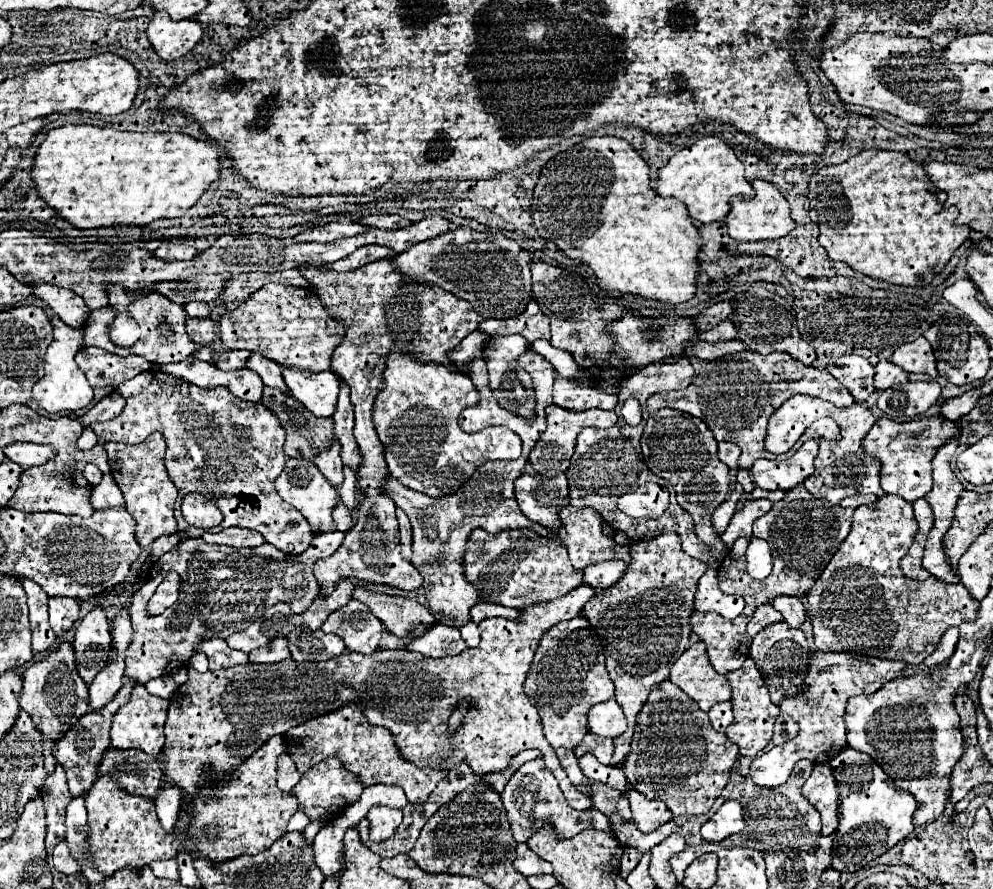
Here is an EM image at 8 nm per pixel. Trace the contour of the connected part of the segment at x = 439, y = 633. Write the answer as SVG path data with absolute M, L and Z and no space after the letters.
M435 623L425 635L415 637L407 643L409 651L421 653L425 657L447 657L447 655L457 655L465 649L465 641L459 635L457 627L449 627L449 625L441 625Z

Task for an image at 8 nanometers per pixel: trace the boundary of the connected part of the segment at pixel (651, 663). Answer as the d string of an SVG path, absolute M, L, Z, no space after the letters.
M663 533L651 541L633 543L631 557L625 575L605 591L603 597L589 601L583 609L583 615L591 621L605 649L607 671L615 683L615 701L621 705L629 721L627 731L613 739L613 765L619 765L629 753L635 719L651 689L669 679L671 665L687 649L697 581L709 569L707 563L693 559L681 549L679 533Z

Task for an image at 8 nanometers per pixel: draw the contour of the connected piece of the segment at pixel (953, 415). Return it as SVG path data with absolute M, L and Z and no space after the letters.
M959 397L945 399L941 403L941 417L947 417L949 421L957 421L957 419L961 419L961 415L969 413L971 407L975 405L975 403L957 403L957 401L959 401Z

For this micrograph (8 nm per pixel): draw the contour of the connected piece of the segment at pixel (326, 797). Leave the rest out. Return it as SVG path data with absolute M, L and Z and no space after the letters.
M329 757L317 765L313 765L309 771L305 771L299 779L299 783L291 789L291 795L297 797L299 801L299 811L305 813L309 817L309 821L319 821L321 817L325 819L325 823L335 821L337 817L341 817L345 813L345 809L355 803L363 791L363 783L361 779L347 771L345 765L337 759L337 757Z

